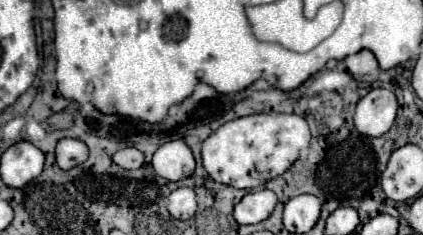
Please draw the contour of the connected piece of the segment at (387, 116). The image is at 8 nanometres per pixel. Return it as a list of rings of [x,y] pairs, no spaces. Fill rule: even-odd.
[[[375,88],[359,100],[353,124],[365,136],[383,136],[391,130],[397,114],[397,98],[391,90]]]

